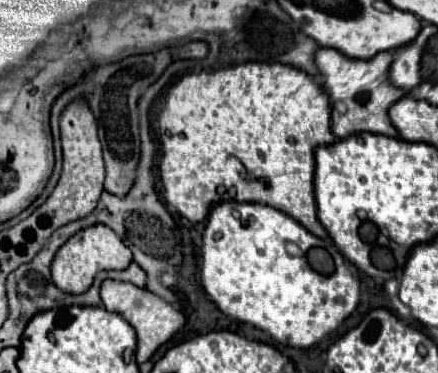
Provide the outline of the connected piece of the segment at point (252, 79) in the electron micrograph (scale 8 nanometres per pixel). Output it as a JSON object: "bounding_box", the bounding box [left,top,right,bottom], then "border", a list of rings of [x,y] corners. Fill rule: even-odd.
{"bounding_box":[159,63,335,237],"border":[[[243,63],[213,73],[203,71],[199,75],[185,75],[167,95],[167,105],[159,115],[159,133],[159,175],[165,187],[165,199],[189,221],[201,223],[209,209],[221,201],[255,201],[291,215],[317,237],[327,237],[327,231],[323,231],[323,225],[315,215],[315,197],[311,191],[315,169],[313,153],[319,145],[331,145],[335,135],[331,135],[329,95],[309,73],[291,65]],[[233,159],[243,163],[251,175],[249,181],[241,179],[233,167]]]}

